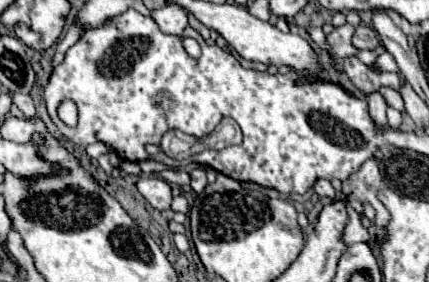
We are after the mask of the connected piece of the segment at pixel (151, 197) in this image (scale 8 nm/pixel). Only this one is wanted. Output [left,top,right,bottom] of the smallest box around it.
[138,177,172,211]

